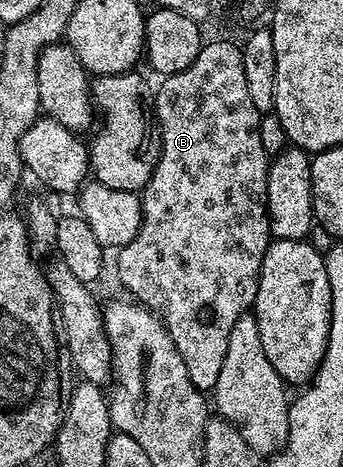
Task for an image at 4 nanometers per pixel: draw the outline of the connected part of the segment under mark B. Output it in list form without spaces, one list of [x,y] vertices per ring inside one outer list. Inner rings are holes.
[[[219,39],[216,43],[211,41],[204,42],[203,47],[197,53],[197,61],[193,61],[193,65],[189,65],[189,69],[181,69],[181,73],[173,73],[166,76],[162,80],[160,87],[156,86],[153,91],[153,106],[155,108],[155,122],[159,125],[159,160],[153,171],[153,177],[149,177],[146,187],[141,192],[143,200],[143,220],[141,221],[141,229],[137,233],[137,237],[133,237],[133,241],[129,241],[129,245],[118,248],[117,255],[119,260],[116,261],[115,267],[119,270],[119,279],[123,282],[123,287],[128,291],[126,294],[132,300],[138,301],[147,310],[155,312],[163,321],[164,327],[167,328],[169,337],[173,337],[173,345],[177,345],[177,353],[181,353],[181,361],[185,361],[185,369],[189,373],[189,379],[193,381],[193,385],[199,391],[204,393],[214,392],[217,385],[217,376],[221,373],[221,361],[225,361],[225,349],[229,349],[229,333],[233,329],[233,325],[237,325],[237,321],[242,315],[248,314],[255,306],[255,298],[257,297],[257,285],[261,277],[261,265],[263,258],[267,252],[267,247],[273,241],[271,234],[271,226],[269,225],[269,217],[267,216],[267,168],[269,166],[269,157],[265,153],[265,145],[261,145],[261,133],[259,132],[259,121],[261,112],[257,109],[257,105],[253,105],[253,100],[249,97],[249,88],[245,82],[245,65],[241,65],[241,57],[243,56],[243,48],[238,42],[230,43],[227,39]]]

